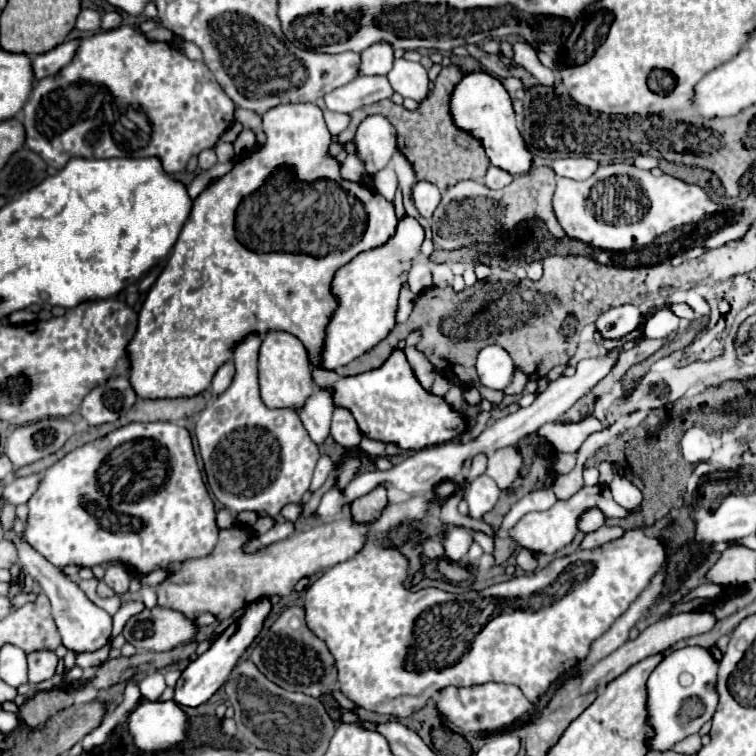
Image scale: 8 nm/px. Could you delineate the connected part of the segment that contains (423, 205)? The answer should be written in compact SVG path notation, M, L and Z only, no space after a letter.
M415 182L411 186L411 202L413 206L417 208L417 212L423 216L423 218L431 218L433 210L437 208L441 200L441 192L435 184L429 184L429 182Z

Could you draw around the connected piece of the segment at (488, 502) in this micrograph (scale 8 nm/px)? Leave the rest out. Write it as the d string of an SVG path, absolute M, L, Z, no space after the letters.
M483 474L483 476L475 478L465 494L465 500L469 504L469 516L483 518L483 514L491 512L499 500L499 492L501 490L489 476Z

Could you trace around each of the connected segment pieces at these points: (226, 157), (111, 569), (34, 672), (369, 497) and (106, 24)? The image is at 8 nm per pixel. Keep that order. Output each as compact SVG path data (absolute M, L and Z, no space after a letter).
M219 142L219 144L215 146L215 152L217 152L219 162L229 162L229 160L233 160L233 158L235 158L235 154L233 154L233 144Z
M107 566L105 568L105 576L103 576L103 582L113 588L117 594L123 594L127 592L129 588L129 574L121 568L121 566Z
M35 650L27 654L29 664L29 686L37 686L39 682L51 680L55 676L59 658L53 650Z
M381 486L381 488L375 488L373 492L357 498L351 504L351 514L357 522L369 522L381 514L381 508L385 508L385 504L387 504L387 490Z
M107 12L101 20L101 30L113 30L121 24L121 14L119 12Z

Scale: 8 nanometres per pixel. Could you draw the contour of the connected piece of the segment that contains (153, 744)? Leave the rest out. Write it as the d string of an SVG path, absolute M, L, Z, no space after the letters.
M139 702L127 718L135 746L141 752L157 752L175 746L185 738L187 716L171 702Z

